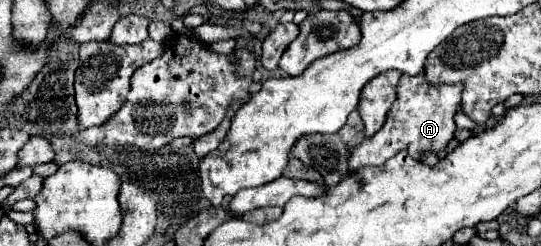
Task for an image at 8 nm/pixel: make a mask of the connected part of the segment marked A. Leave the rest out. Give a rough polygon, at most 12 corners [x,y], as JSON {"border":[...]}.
{"border":[[402,75],[384,127],[350,155],[350,171],[406,149],[442,151],[462,85]]}

